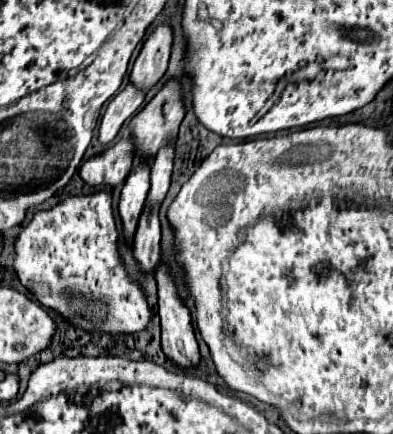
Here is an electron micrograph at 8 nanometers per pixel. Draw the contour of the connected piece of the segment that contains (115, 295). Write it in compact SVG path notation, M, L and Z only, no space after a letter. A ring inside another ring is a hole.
M95 192L87 196L71 196L51 210L35 212L29 226L19 234L15 242L15 264L21 284L45 306L59 312L73 326L109 334L133 334L145 330L151 312L145 302L145 294L135 284L119 258L119 234L115 228L115 216L111 208L111 196L107 192Z

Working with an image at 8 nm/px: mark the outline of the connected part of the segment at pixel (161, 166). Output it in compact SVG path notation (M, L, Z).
M175 146L163 148L163 152L153 160L151 164L151 188L145 200L145 206L153 208L155 204L161 204L171 182L171 168L173 168L173 158L175 158Z

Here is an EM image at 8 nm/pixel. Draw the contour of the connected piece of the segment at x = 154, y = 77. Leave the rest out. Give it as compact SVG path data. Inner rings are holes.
M167 24L157 26L157 30L145 40L133 70L129 74L129 82L141 90L147 92L149 88L153 88L161 76L167 70L167 62L169 62L169 52L171 52L171 28Z

